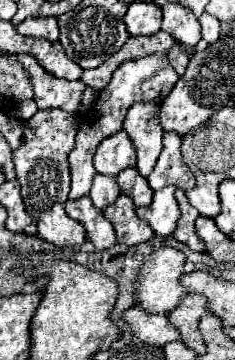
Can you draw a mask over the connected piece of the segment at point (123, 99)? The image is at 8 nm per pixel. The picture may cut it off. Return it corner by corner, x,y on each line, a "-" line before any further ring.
152,53
152,55
142,57
142,59
124,61
114,71
110,85
98,93
98,101
82,117
82,127
80,127
80,131
76,135
76,147
68,155
70,173
72,173
70,199
80,199
80,197
88,195
88,191
92,187
92,179
96,175
96,169
92,165
96,147
100,145
102,139
106,139
106,137
110,137
110,135
114,135
114,133
118,133
122,129
124,117
126,117
128,109
132,107
132,103
136,103
136,101
152,101
152,99
154,101
164,101
166,95
172,91
172,87
176,85
178,79
180,79
180,75
170,65
166,53

